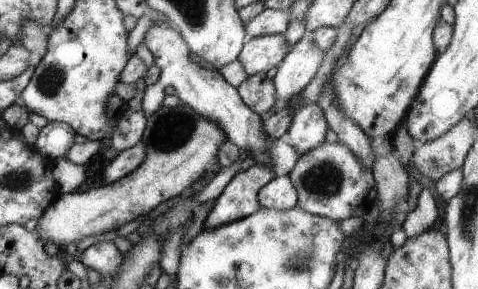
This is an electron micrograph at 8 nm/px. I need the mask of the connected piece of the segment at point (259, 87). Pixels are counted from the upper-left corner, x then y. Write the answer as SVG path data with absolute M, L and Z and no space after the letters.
M265 72L256 73L247 76L236 88L243 103L251 109L251 111L254 111L262 120L267 119L267 111L275 106L276 100L272 79L268 79L265 76Z

